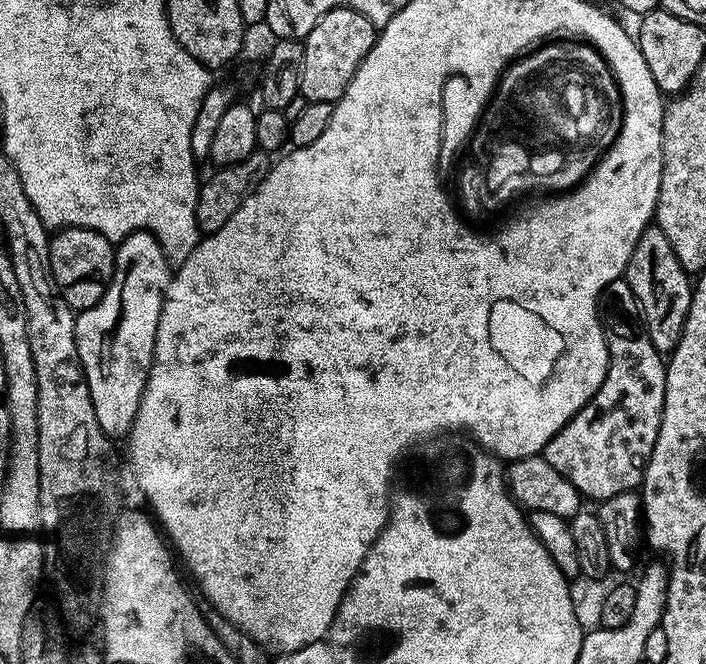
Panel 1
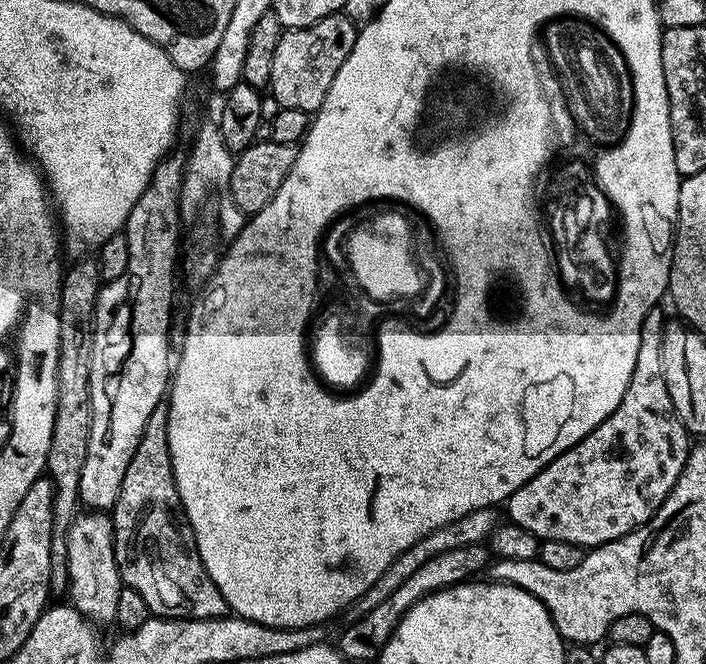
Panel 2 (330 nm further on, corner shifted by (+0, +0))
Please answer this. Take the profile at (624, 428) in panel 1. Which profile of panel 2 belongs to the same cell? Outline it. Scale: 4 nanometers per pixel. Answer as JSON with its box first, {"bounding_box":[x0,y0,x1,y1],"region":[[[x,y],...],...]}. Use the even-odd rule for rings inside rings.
{"bounding_box":[507,306,690,550],"region":[[[657,306],[646,314],[634,374],[630,374],[630,386],[626,386],[622,402],[618,402],[616,409],[597,428],[590,430],[586,438],[551,460],[542,471],[534,474],[534,478],[530,478],[530,482],[508,497],[507,519],[511,523],[522,526],[522,530],[530,530],[530,534],[539,536],[541,541],[561,540],[591,550],[641,528],[670,494],[684,469],[690,437],[674,410],[674,402],[670,402],[666,378],[662,378],[662,334],[666,323],[662,309]]]}

